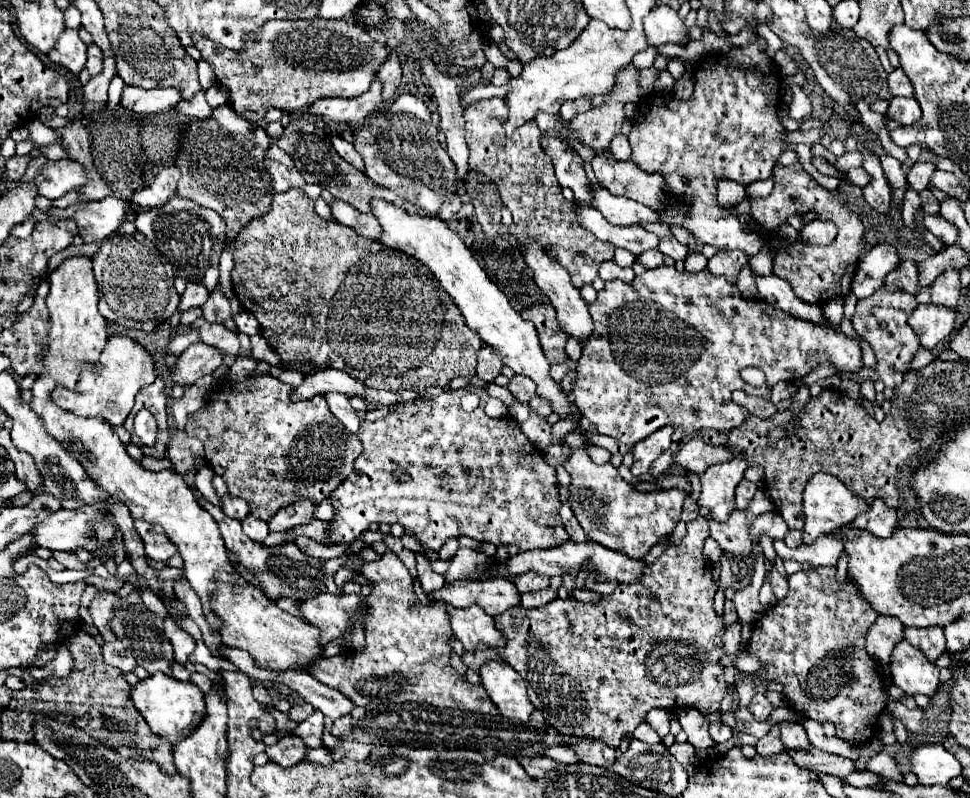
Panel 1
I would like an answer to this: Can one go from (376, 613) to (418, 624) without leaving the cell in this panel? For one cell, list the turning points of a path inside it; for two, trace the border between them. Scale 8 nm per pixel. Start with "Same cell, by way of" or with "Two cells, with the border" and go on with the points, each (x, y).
Same cell, by way of (396, 624)

